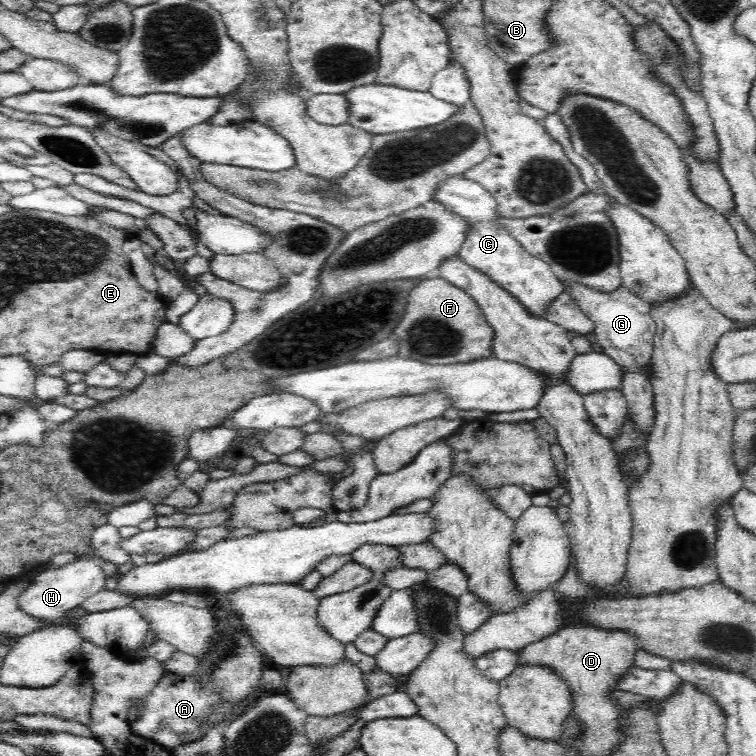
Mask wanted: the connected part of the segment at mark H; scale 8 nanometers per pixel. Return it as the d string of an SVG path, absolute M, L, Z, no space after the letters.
M90 552L77 555L74 562L70 562L55 569L46 569L36 574L32 581L20 587L16 599L20 609L36 619L46 619L50 623L66 624L67 614L103 587L103 575L100 564L103 560Z

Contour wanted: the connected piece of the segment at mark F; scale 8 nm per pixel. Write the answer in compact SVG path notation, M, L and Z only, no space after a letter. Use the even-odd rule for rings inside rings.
M434 273L421 277L409 295L406 312L393 330L400 358L407 357L426 364L454 364L493 356L494 329L464 289Z

